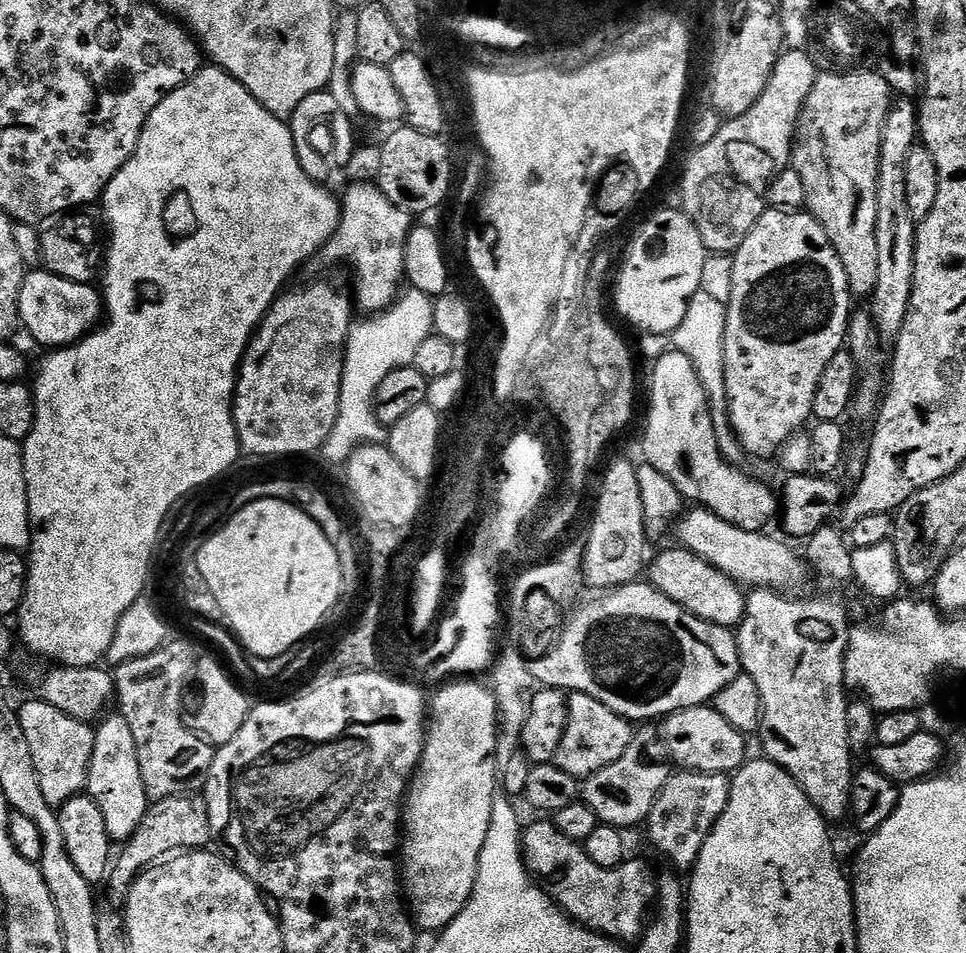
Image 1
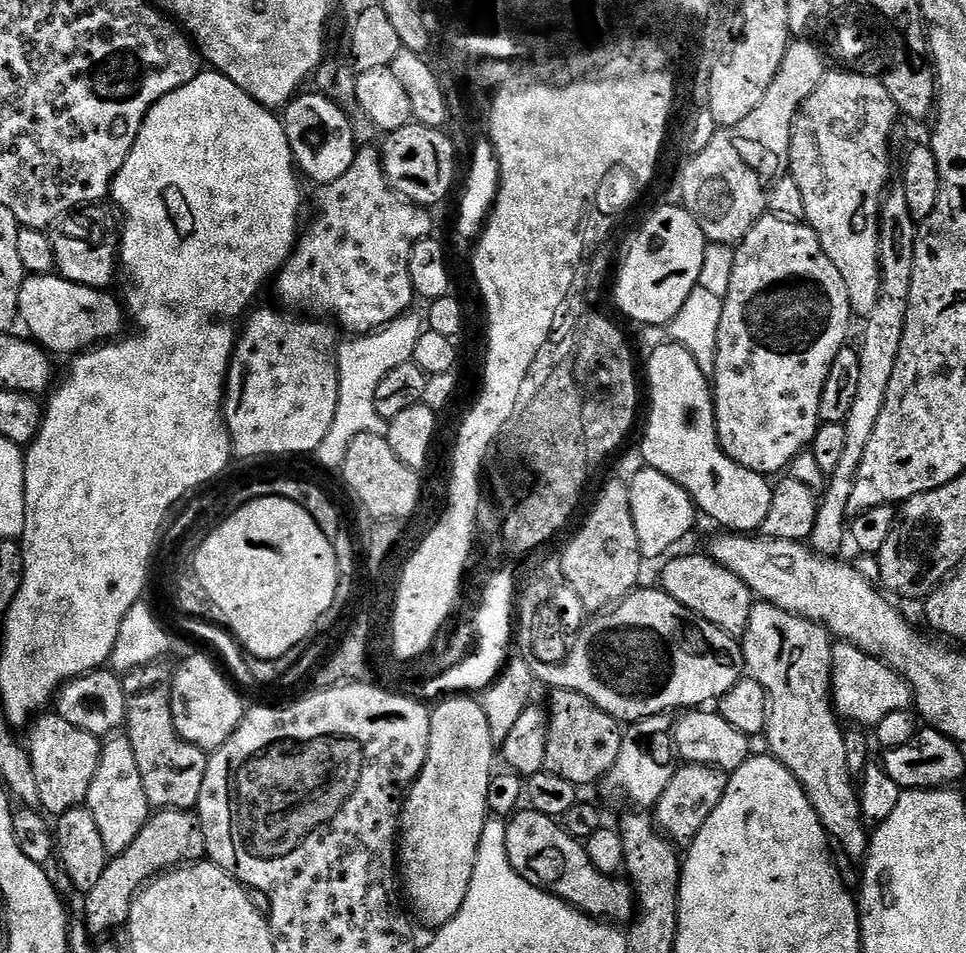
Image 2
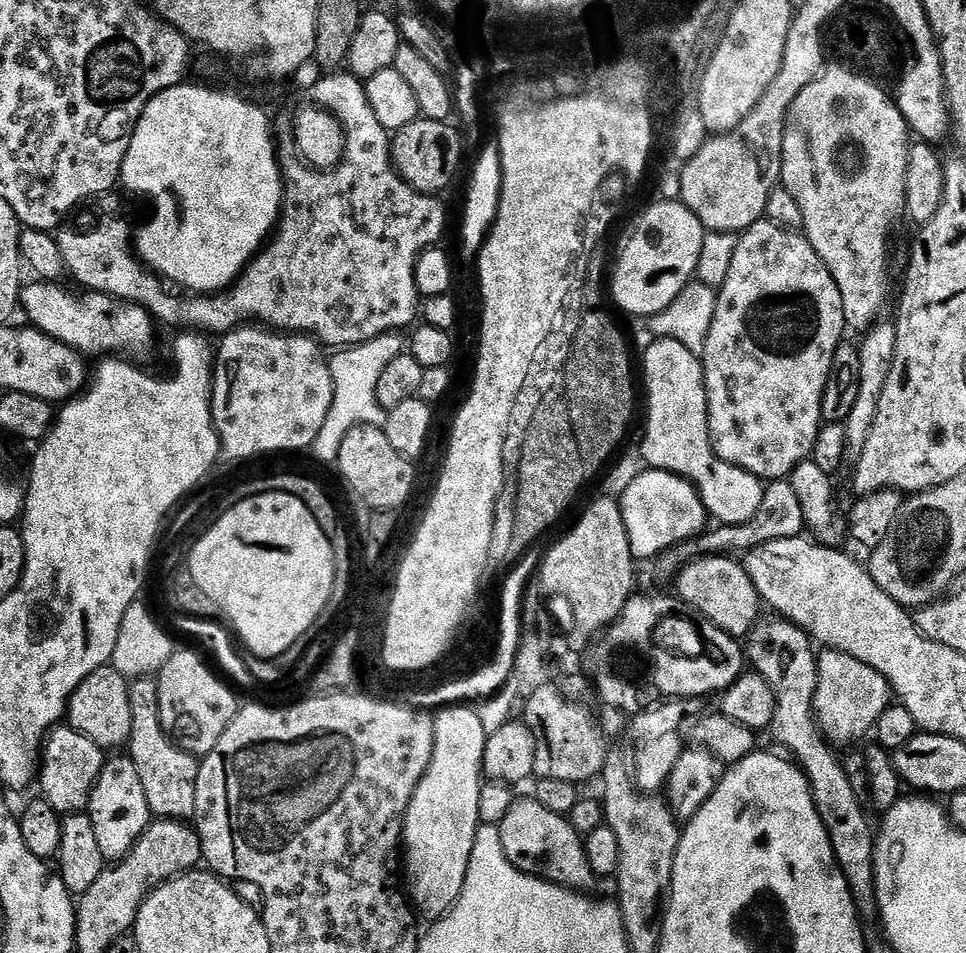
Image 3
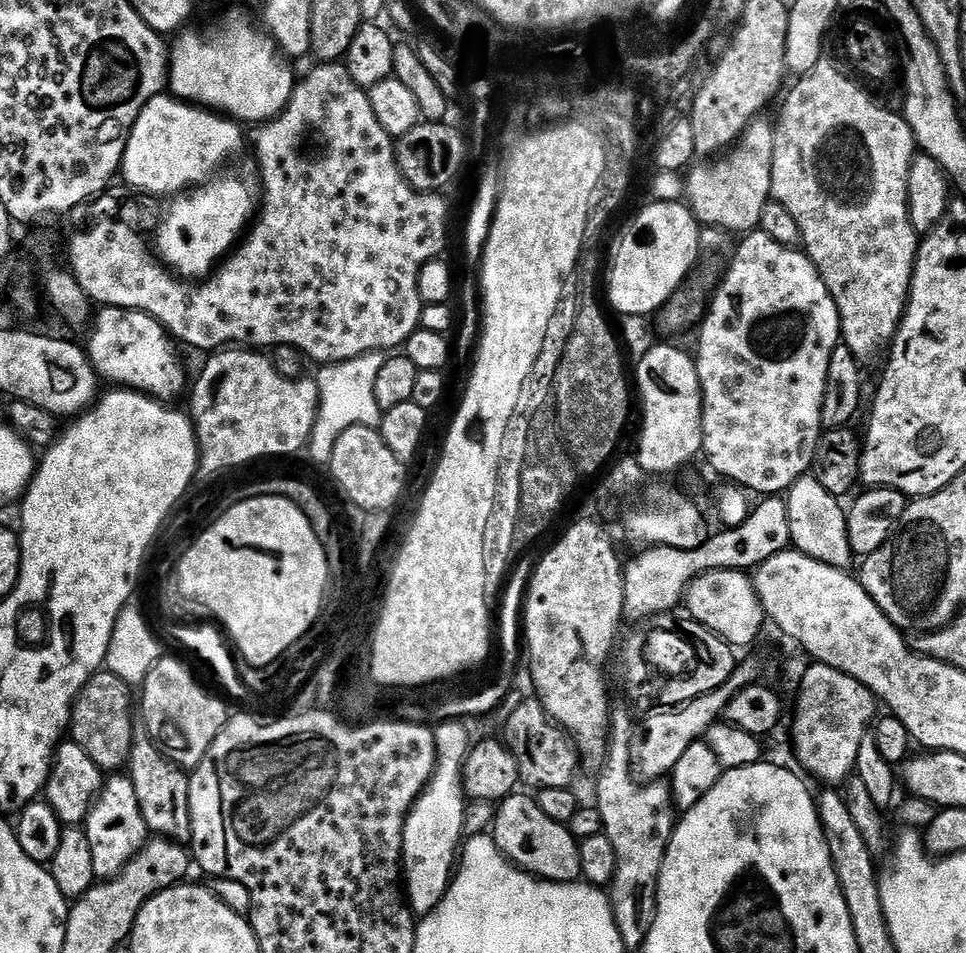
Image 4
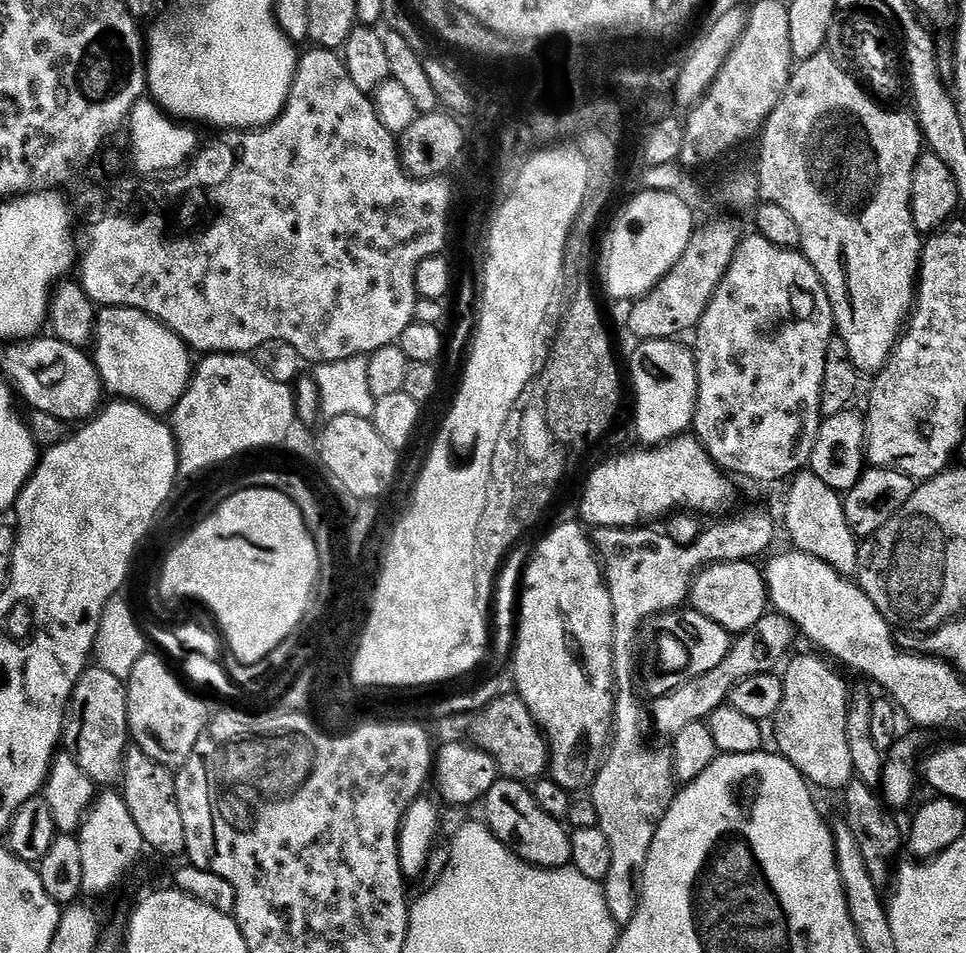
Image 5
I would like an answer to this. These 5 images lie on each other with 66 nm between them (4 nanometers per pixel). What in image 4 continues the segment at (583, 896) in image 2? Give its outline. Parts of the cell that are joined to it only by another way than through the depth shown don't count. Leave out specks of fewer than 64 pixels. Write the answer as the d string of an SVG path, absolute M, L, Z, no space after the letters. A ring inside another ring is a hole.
M511 794L499 801L496 810L496 820L492 823L490 835L496 841L504 857L512 861L521 872L535 876L541 880L555 880L557 882L572 882L580 876L580 846L573 836L567 823L560 823L546 814L532 796L518 796Z

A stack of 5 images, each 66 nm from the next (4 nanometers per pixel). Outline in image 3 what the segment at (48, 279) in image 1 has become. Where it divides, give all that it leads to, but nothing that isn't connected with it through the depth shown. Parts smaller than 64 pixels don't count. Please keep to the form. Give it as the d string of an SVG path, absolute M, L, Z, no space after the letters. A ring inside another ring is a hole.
M60 282L31 283L21 287L19 307L28 315L27 323L42 334L70 346L88 358L108 358L119 354L140 362L143 356L151 354L156 344L157 325L152 313L140 304L131 304L129 300L119 300L117 296L101 292L71 292L63 288L65 285Z

